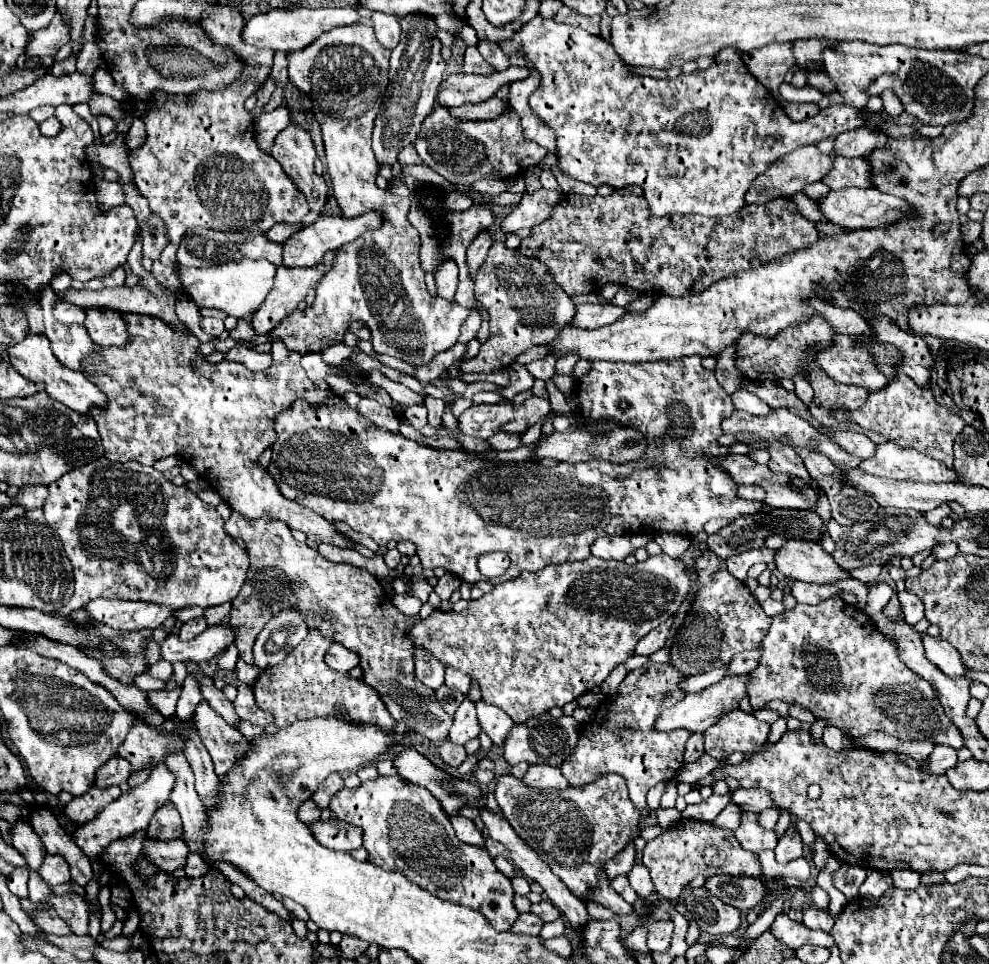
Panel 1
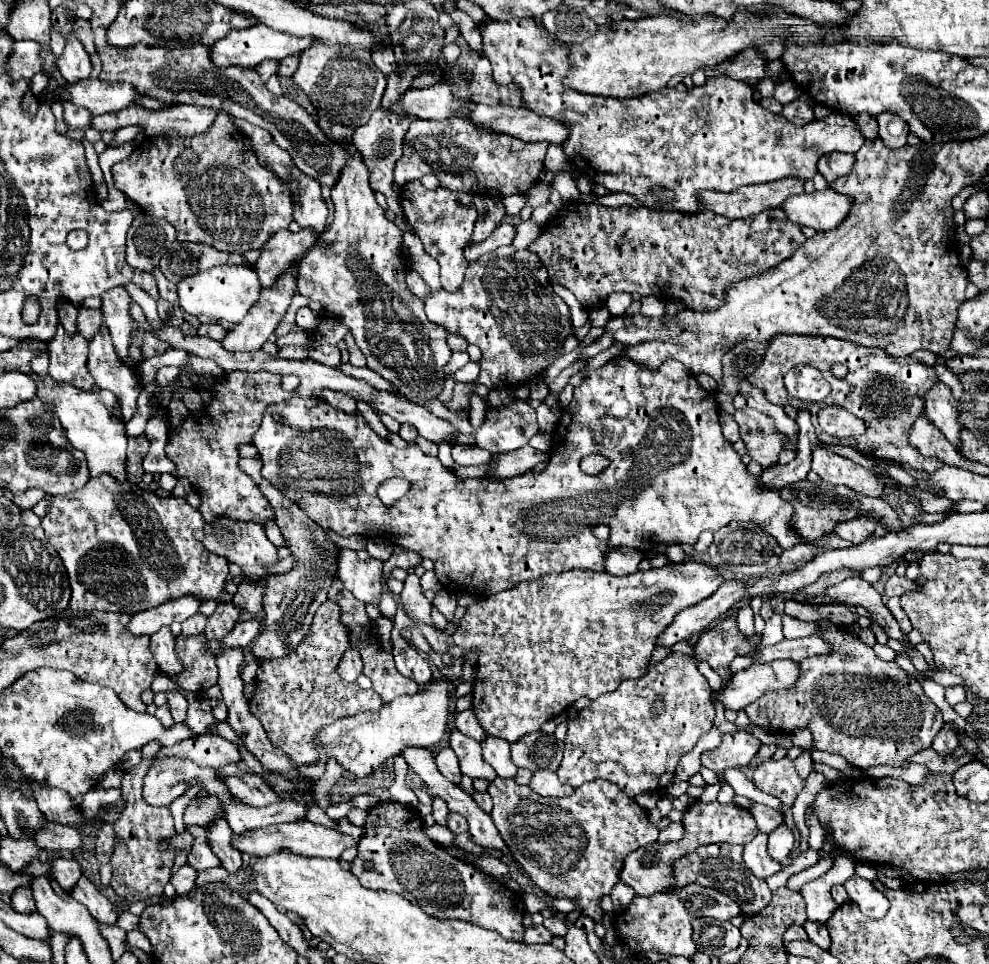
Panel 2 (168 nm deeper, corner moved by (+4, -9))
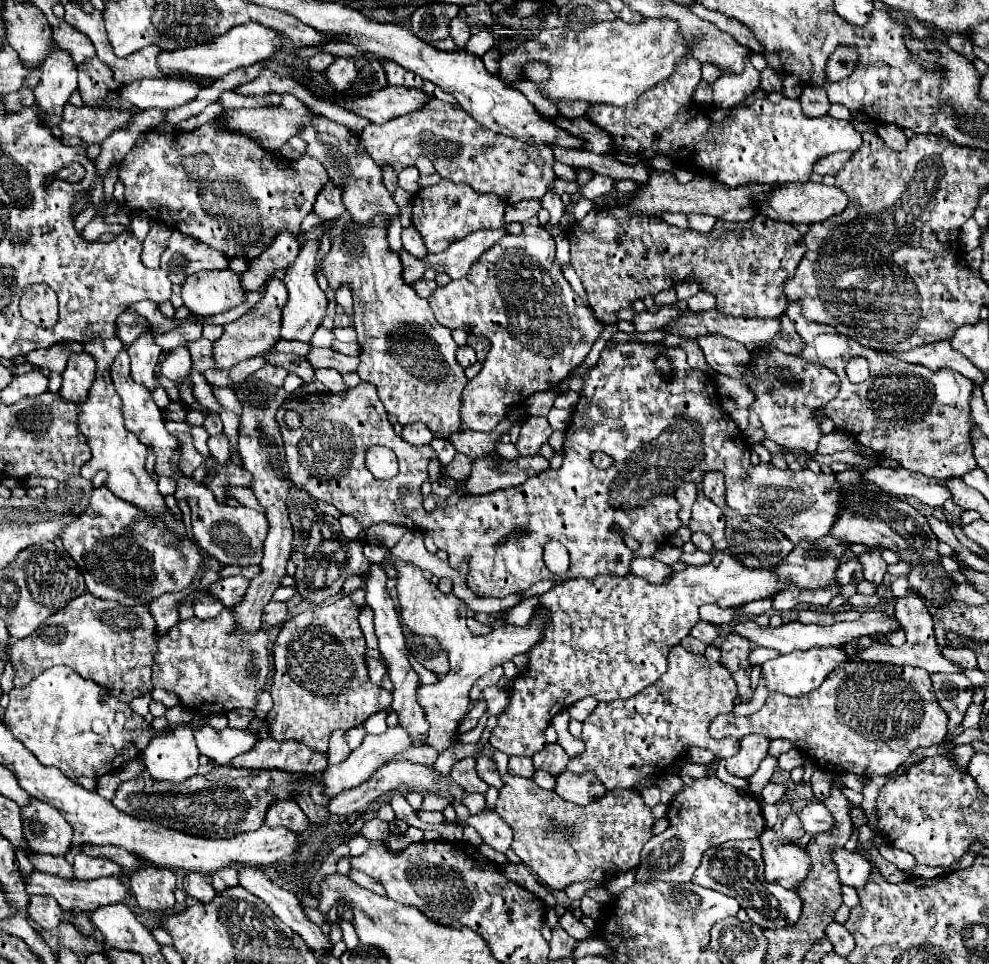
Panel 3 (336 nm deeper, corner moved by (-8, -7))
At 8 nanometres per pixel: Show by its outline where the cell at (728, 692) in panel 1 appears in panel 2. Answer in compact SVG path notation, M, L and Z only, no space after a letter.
M793 660L753 664L747 670L737 672L733 680L725 684L725 690L719 694L719 700L729 710L741 710L761 698L765 692L793 688L799 680L799 672L799 662Z

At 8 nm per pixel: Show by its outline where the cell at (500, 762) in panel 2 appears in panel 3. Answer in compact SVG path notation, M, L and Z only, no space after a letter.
M511 756L511 758L509 758L509 772L515 774L515 776L531 778L531 774L535 772L535 768L533 768L531 758L525 758L525 756Z

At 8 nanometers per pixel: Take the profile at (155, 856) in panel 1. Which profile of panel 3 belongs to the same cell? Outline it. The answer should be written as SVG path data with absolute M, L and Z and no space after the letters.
M189 872L183 880L183 890L199 900L199 902L211 902L215 898L215 890L211 886L211 876L201 874L201 872Z

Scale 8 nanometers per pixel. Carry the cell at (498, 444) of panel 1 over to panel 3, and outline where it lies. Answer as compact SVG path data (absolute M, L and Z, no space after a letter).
M457 454L453 458L453 462L443 470L443 476L451 476L455 480L463 480L465 476L469 476L471 472L471 466L473 466L473 460L465 454Z

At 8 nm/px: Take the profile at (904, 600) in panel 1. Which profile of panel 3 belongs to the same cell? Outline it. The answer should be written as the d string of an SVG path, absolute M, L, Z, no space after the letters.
M907 594L903 598L897 598L895 600L895 618L897 622L901 624L901 628L905 630L907 634L907 642L901 646L901 648L895 648L892 645L881 644L877 640L873 640L873 643L867 648L861 648L861 646L855 646L853 652L857 658L861 660L873 660L873 662L889 662L889 664L899 664L899 666L921 666L923 670L929 670L929 674L933 672L959 672L961 668L949 660L945 660L939 652L939 646L935 642L935 636L933 636L933 622L931 622L931 614L925 610L925 604L921 600L921 596L917 594Z

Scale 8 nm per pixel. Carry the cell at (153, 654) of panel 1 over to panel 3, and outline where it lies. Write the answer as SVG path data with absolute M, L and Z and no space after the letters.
M147 692L137 698L135 698L131 703L130 706L133 708L133 711L140 716L145 716L149 713L149 704L152 698L150 692Z

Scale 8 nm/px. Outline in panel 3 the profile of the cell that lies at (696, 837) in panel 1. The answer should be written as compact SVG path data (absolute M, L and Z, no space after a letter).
M731 840L727 846L707 852L701 860L701 866L693 874L693 882L737 898L741 908L749 914L751 922L761 928L783 928L789 920L795 922L801 912L801 898L795 892L777 884L769 884L765 880L759 840Z

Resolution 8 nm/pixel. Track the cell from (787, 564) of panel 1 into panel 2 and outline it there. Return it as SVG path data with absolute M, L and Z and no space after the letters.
M847 578L841 584L831 587L827 591L827 595L832 598L837 597L837 603L845 604L845 606L861 604L863 608L867 608L875 616L877 624L883 626L891 638L905 640L905 634L901 634L897 620L887 612L887 606L883 604L883 598L863 578Z

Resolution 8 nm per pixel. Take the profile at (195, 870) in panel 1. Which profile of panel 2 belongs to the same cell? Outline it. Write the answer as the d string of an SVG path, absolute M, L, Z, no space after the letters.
M221 866L209 868L209 870L199 872L199 876L197 876L197 886L203 886L203 884L207 884L207 882L223 882L227 876L229 876L229 874L227 874Z

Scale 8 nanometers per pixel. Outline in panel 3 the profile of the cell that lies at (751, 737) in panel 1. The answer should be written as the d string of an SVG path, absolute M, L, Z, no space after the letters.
M749 734L749 736L741 738L739 744L741 744L739 752L727 760L725 768L733 776L749 778L757 770L761 760L765 758L765 754L769 750L769 740L761 734Z

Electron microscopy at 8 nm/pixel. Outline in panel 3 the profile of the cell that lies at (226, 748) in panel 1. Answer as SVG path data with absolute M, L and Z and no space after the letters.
M287 798L287 800L277 800L269 806L265 824L267 826L287 826L291 830L305 832L309 828L309 818L305 816L305 812L299 808L299 804L293 798Z

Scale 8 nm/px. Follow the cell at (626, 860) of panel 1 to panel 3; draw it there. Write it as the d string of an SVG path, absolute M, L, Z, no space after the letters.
M717 760L707 764L707 768L709 778L701 778L691 786L685 786L669 804L669 828L663 834L653 836L641 850L641 864L635 874L639 884L689 882L707 848L719 846L727 840L759 838L765 830L759 802L747 790L737 790L731 784L721 782L715 776Z

